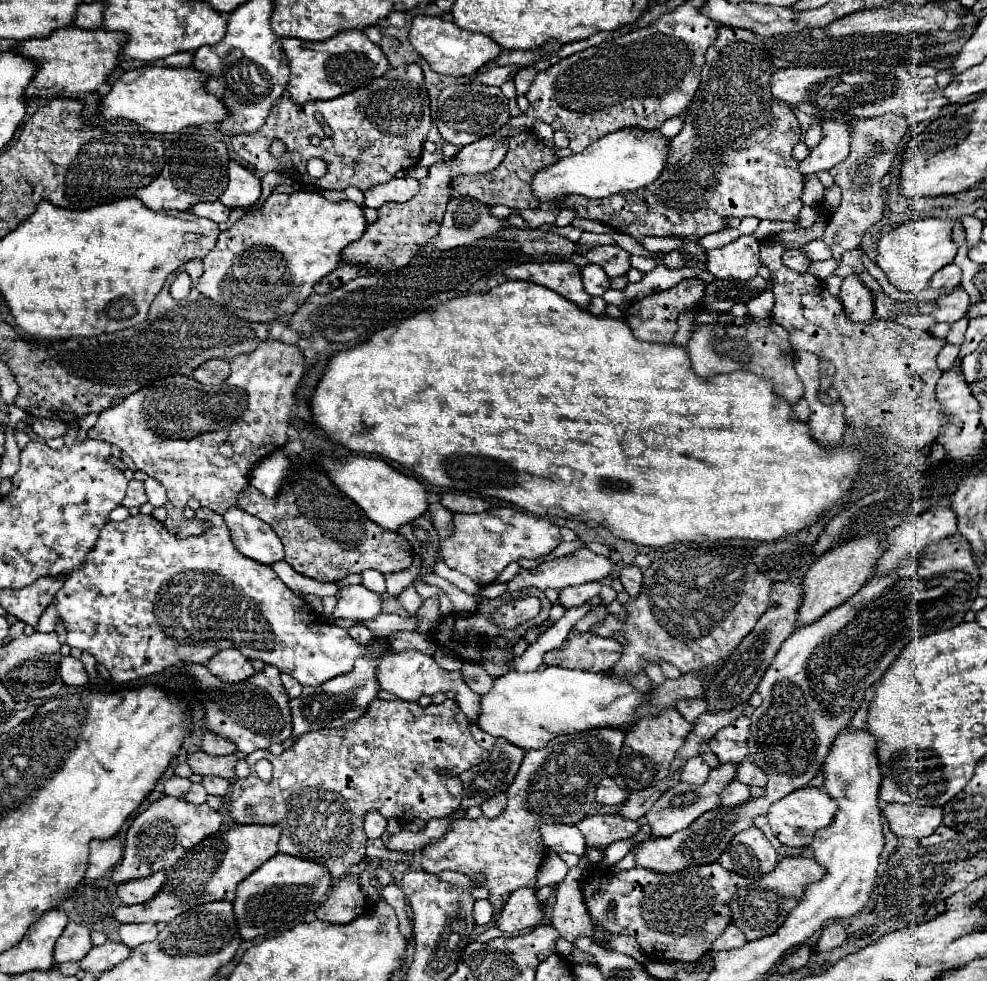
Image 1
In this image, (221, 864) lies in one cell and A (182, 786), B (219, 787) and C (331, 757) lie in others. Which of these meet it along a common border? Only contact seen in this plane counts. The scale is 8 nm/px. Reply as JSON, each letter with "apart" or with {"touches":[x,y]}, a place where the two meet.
{"A":"apart","B":"apart","C":{"touches":[265,825]}}

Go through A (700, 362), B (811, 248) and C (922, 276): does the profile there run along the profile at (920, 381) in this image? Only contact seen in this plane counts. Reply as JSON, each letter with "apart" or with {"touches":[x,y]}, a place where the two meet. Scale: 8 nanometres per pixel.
{"A":{"touches":[786,332]},"B":{"touches":[808,241]},"C":"apart"}

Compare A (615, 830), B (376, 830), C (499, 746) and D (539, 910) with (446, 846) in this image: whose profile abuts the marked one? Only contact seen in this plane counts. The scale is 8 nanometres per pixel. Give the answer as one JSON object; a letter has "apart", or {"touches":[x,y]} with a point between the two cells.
{"A":{"touches":[582,819]},"B":"apart","C":{"touches":[517,772]},"D":{"touches":[511,893]}}

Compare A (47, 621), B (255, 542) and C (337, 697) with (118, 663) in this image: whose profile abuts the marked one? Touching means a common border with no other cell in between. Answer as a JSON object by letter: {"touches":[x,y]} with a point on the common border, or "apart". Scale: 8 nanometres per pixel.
{"A":{"touches":[57,610]},"B":{"touches":[237,549]},"C":{"touches":[339,675]}}

